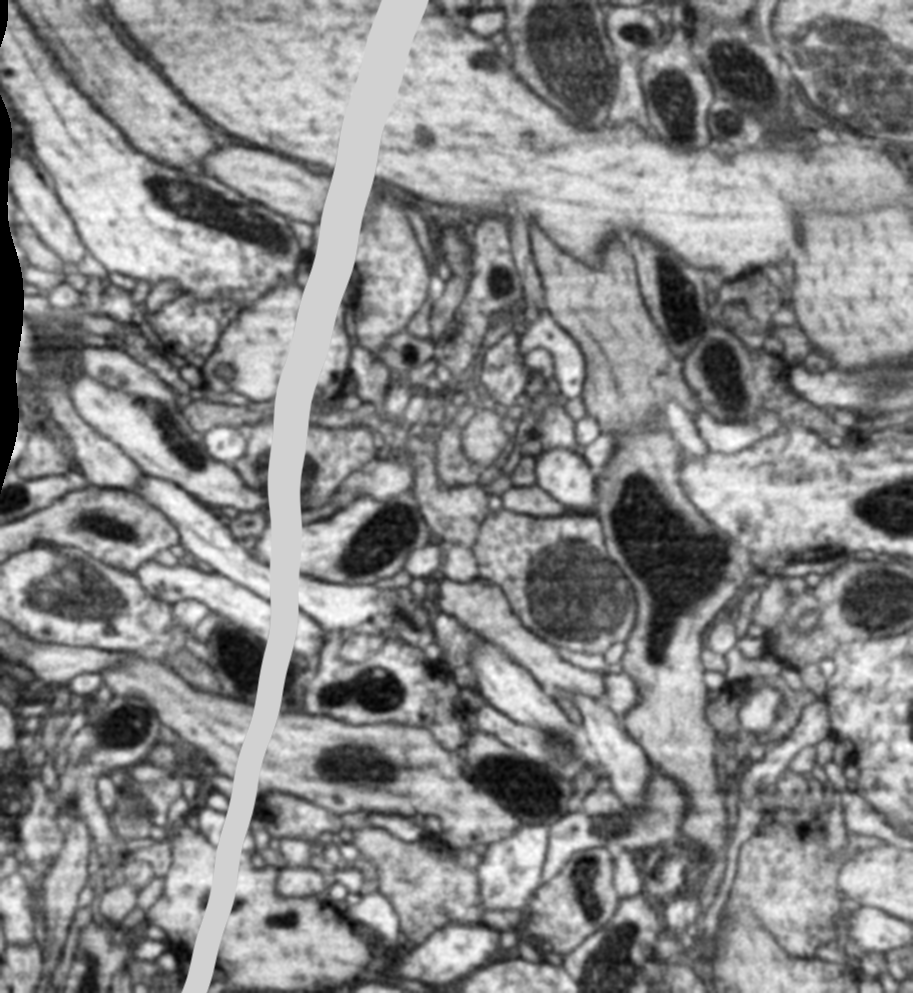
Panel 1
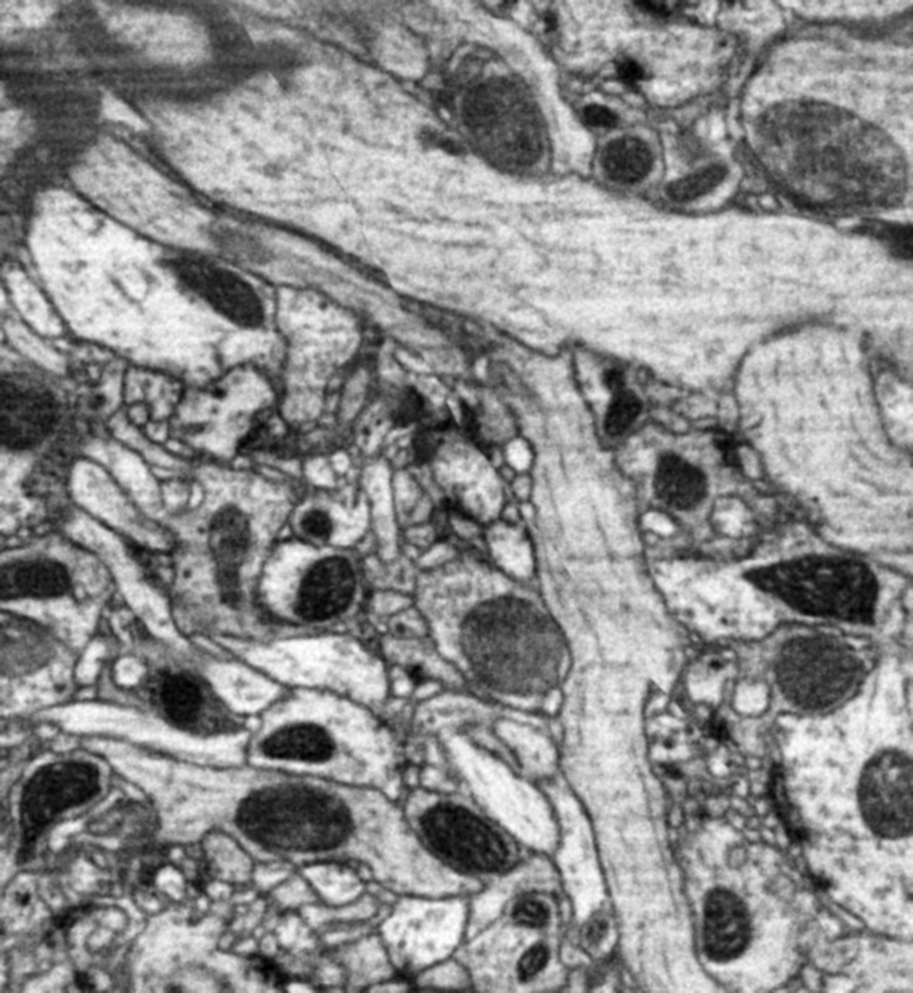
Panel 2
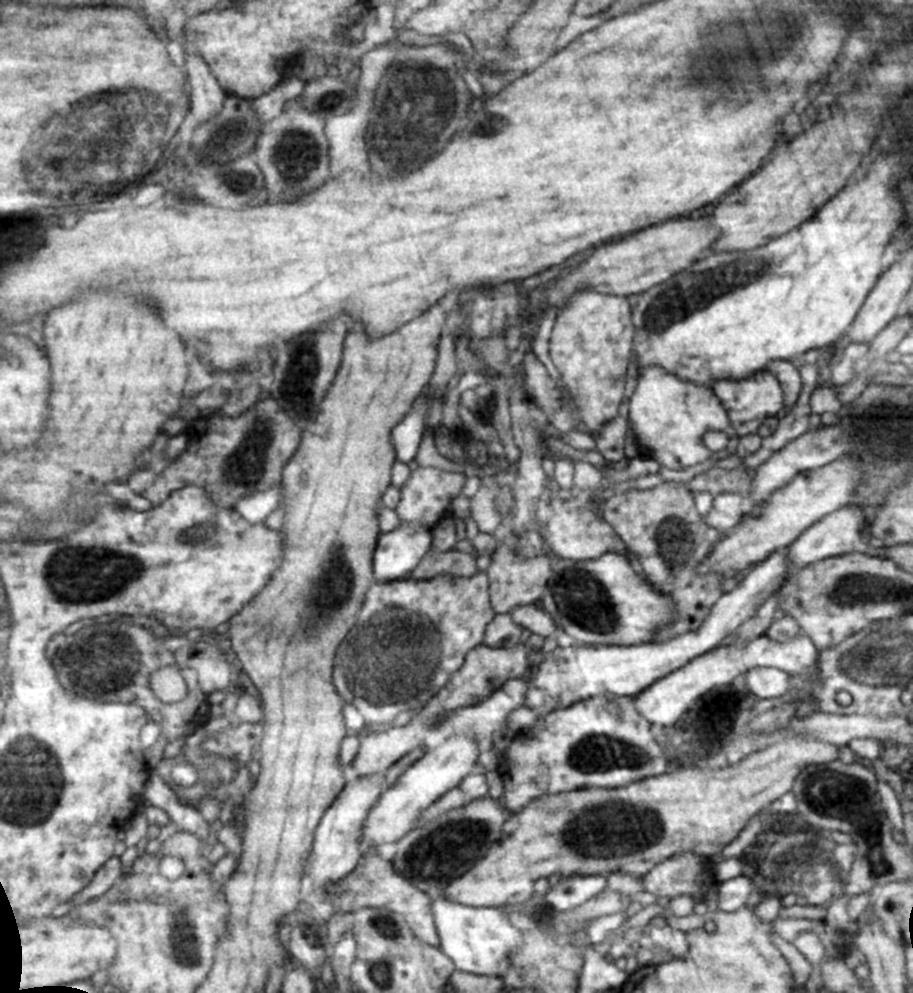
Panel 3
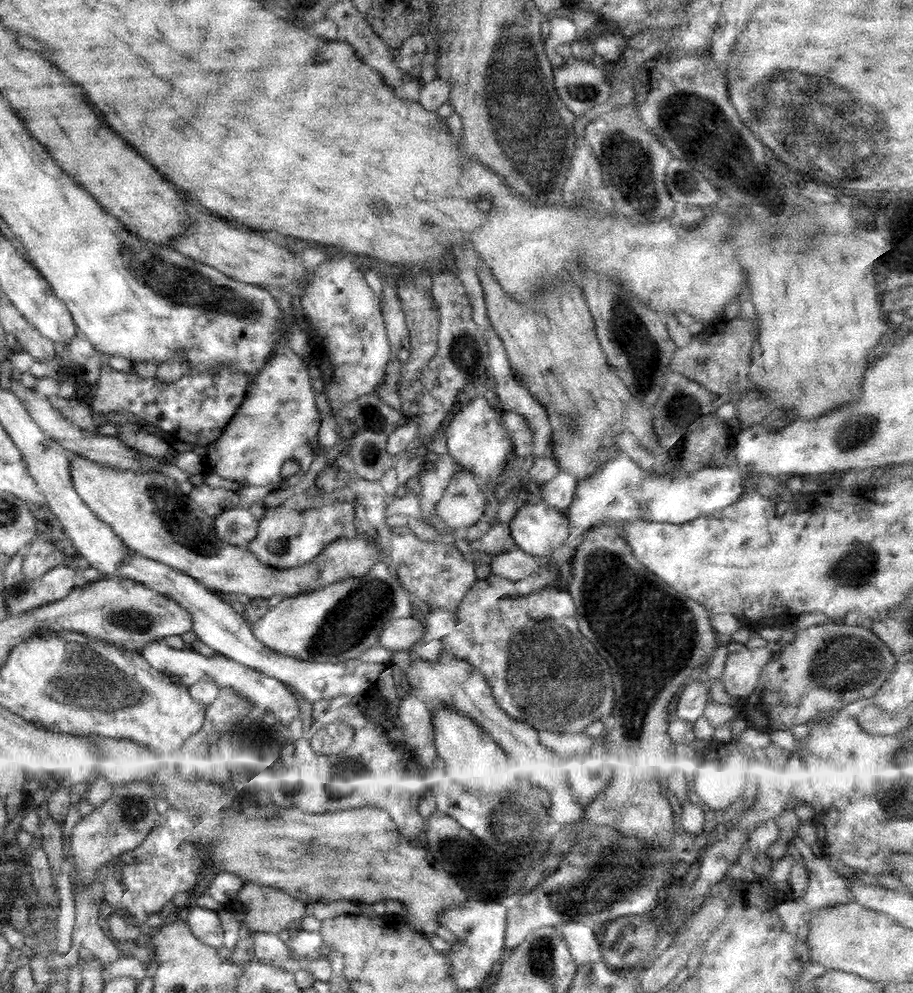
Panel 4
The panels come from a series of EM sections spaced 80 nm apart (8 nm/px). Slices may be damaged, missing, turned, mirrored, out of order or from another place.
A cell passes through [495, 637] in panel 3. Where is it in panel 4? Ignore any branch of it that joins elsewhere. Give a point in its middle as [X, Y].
[440, 625]

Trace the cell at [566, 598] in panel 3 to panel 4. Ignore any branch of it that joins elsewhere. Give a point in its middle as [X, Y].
[337, 624]

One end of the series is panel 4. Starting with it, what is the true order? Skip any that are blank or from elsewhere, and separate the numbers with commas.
4, 1, 3, 2

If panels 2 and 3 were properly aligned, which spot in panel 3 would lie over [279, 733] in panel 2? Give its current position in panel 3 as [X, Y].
[626, 744]

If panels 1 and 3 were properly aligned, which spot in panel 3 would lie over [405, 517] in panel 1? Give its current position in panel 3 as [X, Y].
[566, 580]

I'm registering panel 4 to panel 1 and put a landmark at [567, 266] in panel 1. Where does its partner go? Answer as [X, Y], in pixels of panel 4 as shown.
[527, 330]

